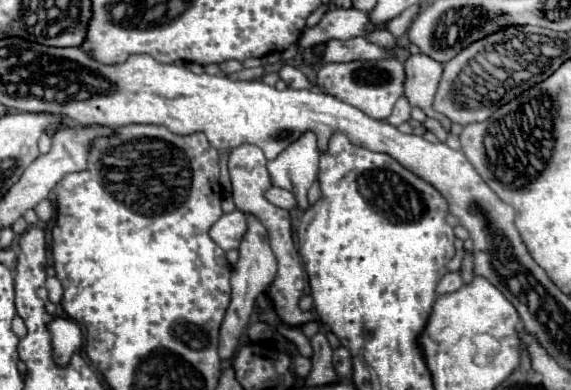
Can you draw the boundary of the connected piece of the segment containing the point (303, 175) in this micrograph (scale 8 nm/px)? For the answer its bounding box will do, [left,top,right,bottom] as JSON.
[267,131,319,211]

